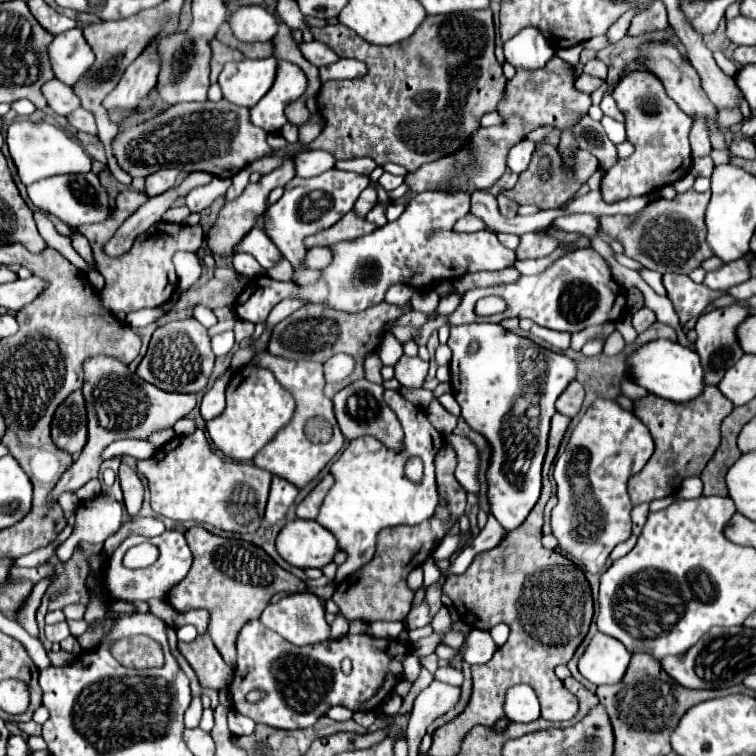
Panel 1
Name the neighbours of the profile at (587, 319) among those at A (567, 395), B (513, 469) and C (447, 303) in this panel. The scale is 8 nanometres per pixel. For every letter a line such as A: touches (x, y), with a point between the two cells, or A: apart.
A: apart
B: touches (476, 323)
C: touches (456, 306)

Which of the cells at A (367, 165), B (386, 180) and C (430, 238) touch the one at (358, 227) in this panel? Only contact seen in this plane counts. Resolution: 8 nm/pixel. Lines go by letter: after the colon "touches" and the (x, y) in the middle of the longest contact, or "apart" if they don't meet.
A: apart
B: apart
C: touches (353, 239)

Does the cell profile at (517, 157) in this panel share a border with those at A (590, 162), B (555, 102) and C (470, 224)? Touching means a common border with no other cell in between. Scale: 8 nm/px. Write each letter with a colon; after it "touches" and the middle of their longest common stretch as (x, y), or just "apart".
A: touches (530, 160)
B: touches (509, 151)
C: apart

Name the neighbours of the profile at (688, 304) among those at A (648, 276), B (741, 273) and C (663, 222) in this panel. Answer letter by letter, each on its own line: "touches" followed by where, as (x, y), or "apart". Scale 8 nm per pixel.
A: touches (663, 285)
B: touches (711, 289)
C: touches (676, 273)

